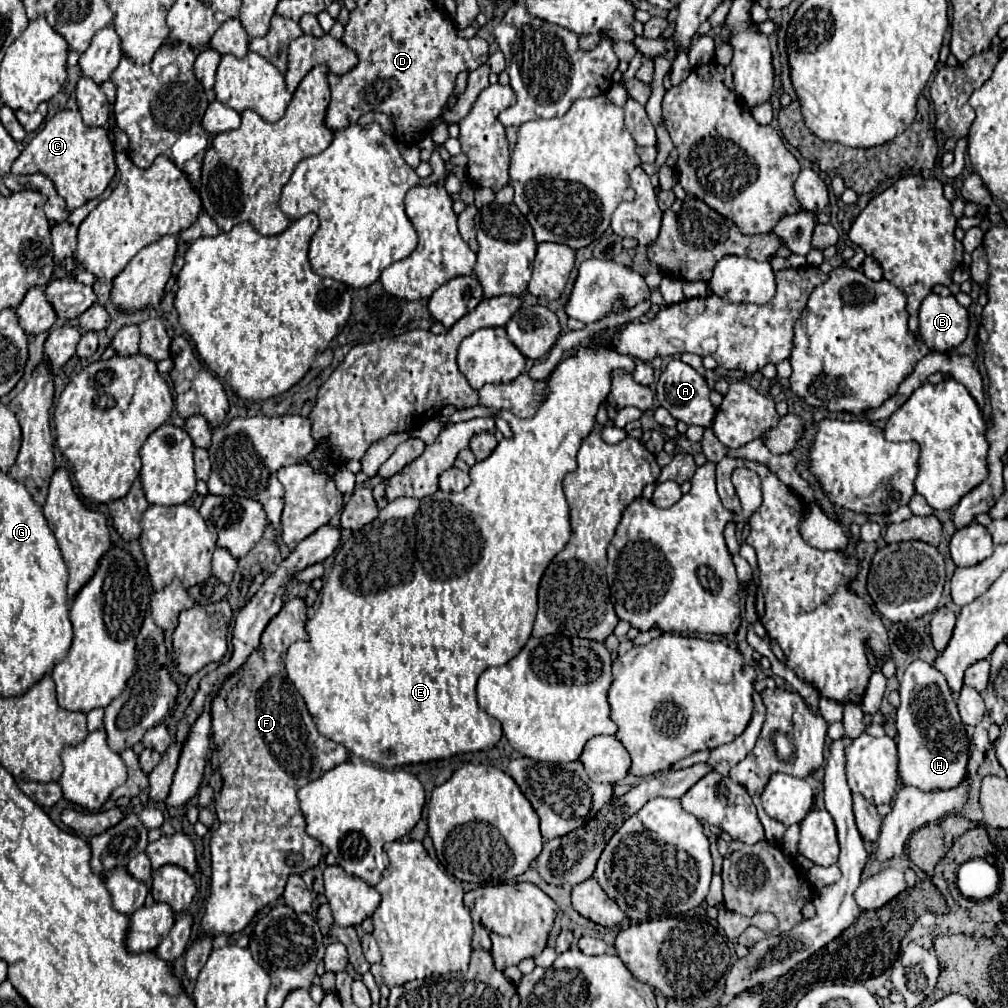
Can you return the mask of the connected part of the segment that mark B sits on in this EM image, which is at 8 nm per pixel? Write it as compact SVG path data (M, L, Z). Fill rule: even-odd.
M928 294L920 306L920 312L918 312L918 318L920 318L920 334L922 334L922 340L926 342L926 346L934 352L948 352L956 346L960 346L968 334L968 312L964 306L960 306L956 302L954 296L938 296L938 294Z

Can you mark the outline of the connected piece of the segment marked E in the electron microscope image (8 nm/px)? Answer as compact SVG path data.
M594 334L592 340L588 344L580 344L576 348L574 356L564 358L554 372L548 378L548 386L544 390L544 398L538 404L538 410L532 418L524 420L514 416L512 412L504 412L504 410L496 410L495 408L486 408L482 406L474 406L472 408L464 408L457 410L451 416L436 415L435 419L444 424L455 424L467 421L476 417L493 417L503 418L506 420L512 430L512 438L502 438L502 442L498 442L496 450L476 462L470 468L470 478L472 484L464 490L464 492L442 492L438 490L432 496L426 498L398 498L394 502L390 502L384 510L380 510L380 516L370 522L368 526L364 526L362 530L350 534L350 538L346 538L340 548L336 550L336 560L334 566L330 570L330 576L322 588L322 602L318 612L306 622L306 632L310 636L310 640L297 641L293 643L286 654L286 670L288 670L288 678L292 680L292 684L298 688L298 692L302 694L308 712L312 714L318 732L338 744L342 744L348 752L370 760L374 764L384 766L386 770L392 770L394 766L404 766L404 764L418 764L418 762L432 762L432 760L442 760L442 758L450 758L456 754L464 754L464 752L476 752L476 750L490 750L496 746L496 742L502 738L502 726L496 718L492 718L486 710L482 710L476 702L476 680L478 676L492 666L502 666L506 662L510 662L528 642L528 638L532 636L532 626L536 620L536 590L540 584L540 578L544 574L544 570L548 568L548 562L552 562L552 558L564 550L564 546L568 544L570 538L570 522L568 522L568 504L562 492L562 478L568 472L576 470L576 454L578 448L582 446L584 438L588 438L588 434L592 434L592 430L596 428L596 412L600 408L600 404L608 398L610 388L612 388L612 372L614 370L626 370L632 372L634 370L634 358L620 354L614 346L610 336L600 336Z

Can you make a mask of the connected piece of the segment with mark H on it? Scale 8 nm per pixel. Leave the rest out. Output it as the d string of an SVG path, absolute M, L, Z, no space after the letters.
M912 662L900 680L898 728L898 772L902 784L920 790L946 790L962 782L968 764L968 738L958 716L946 678L928 662Z

